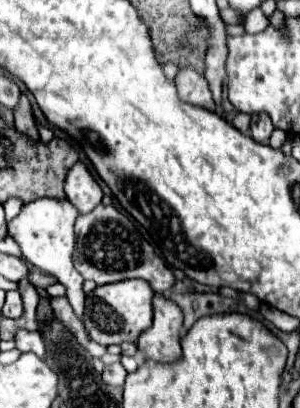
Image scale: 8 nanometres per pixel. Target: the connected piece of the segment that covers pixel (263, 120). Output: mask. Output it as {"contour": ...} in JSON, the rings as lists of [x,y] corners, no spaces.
{"contour":[[[254,114],[252,122],[250,122],[250,136],[260,142],[260,144],[268,144],[270,134],[272,134],[274,126],[268,114]]]}

